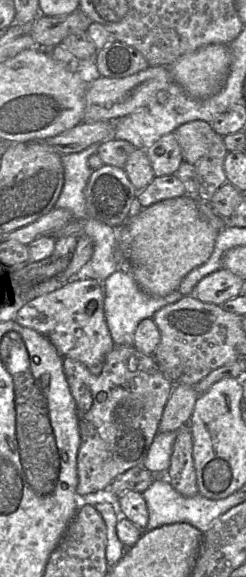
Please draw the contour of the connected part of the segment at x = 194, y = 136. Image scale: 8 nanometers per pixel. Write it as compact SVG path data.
M203 120L185 123L173 132L182 150L183 160L195 165L213 144L215 131Z

